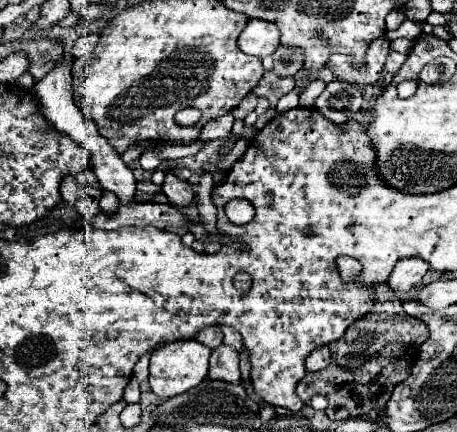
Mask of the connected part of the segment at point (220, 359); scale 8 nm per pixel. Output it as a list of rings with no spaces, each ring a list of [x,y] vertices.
[[[219,345],[211,351],[209,359],[209,377],[239,383],[239,353],[227,345]]]

